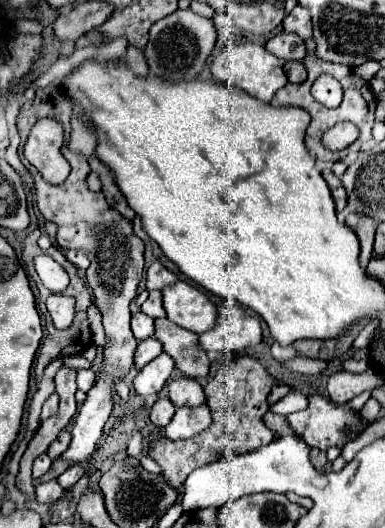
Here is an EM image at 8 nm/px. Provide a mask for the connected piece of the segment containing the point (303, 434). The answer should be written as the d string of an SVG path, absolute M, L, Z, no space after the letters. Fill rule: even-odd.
M318 394L310 396L310 406L304 412L290 414L288 422L310 448L320 450L344 446L350 438L356 438L358 432L362 432L362 422L348 404L336 406Z

